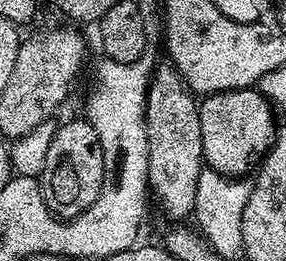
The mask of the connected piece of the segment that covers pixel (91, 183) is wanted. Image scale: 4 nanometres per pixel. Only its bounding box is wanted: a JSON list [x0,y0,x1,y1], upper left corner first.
[42,121,104,219]

